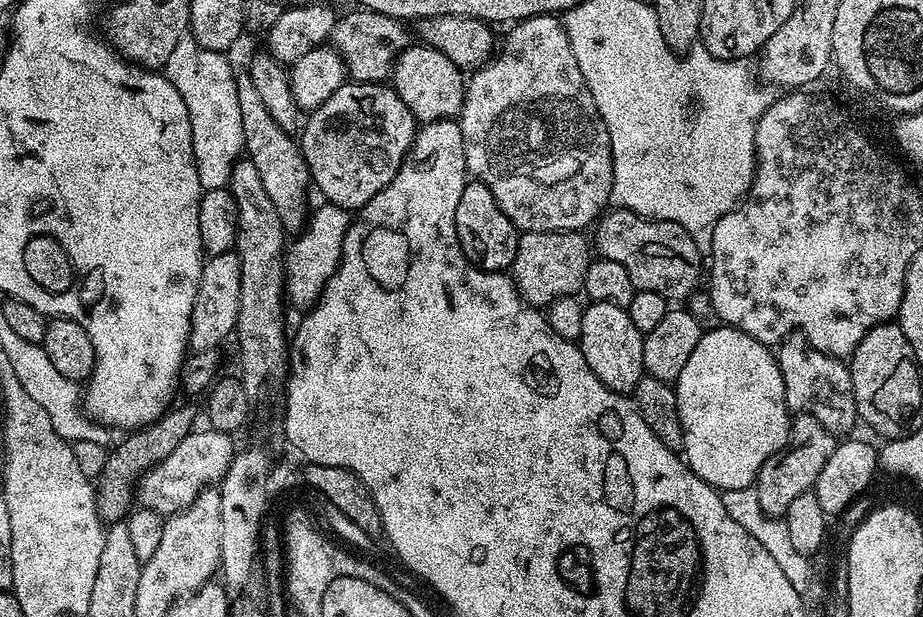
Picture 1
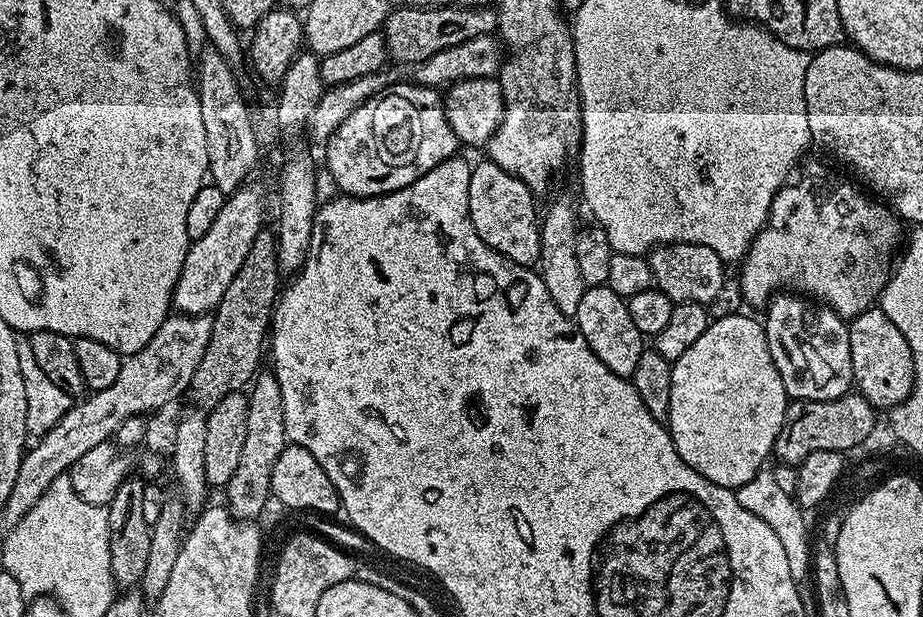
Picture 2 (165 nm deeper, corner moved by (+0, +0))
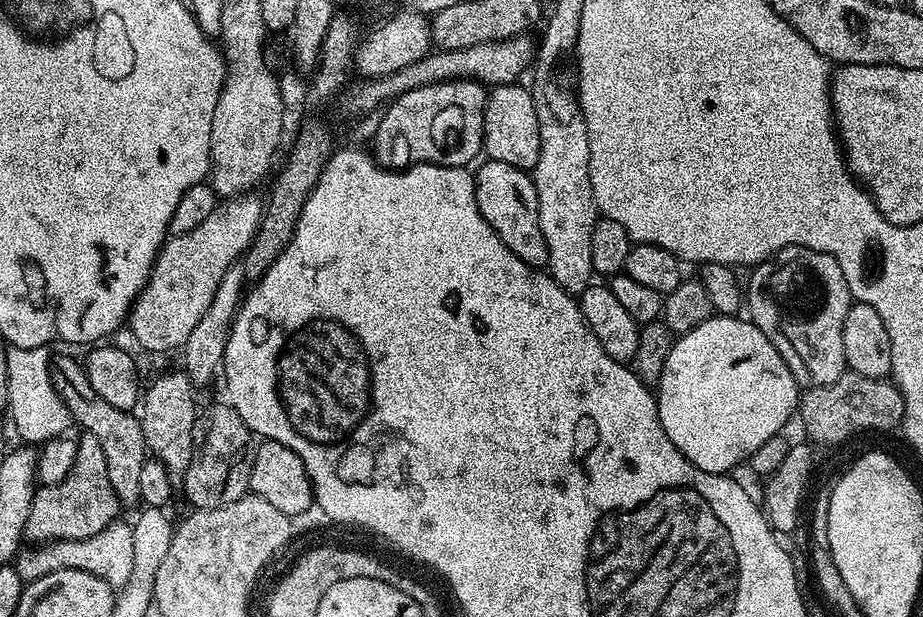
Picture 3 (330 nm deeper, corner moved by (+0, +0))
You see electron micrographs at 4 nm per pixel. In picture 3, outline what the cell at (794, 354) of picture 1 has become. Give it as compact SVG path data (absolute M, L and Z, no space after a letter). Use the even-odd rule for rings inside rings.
M790 244L775 256L770 256L751 269L752 277L749 278L748 284L746 280L746 316L752 321L754 326L758 326L758 330L762 330L762 334L766 334L766 338L770 338L770 342L778 350L778 354L782 354L782 358L786 362L786 366L790 366L790 374L794 374L797 385L801 389L817 388L818 386L826 386L830 382L834 382L846 370L846 350L842 350L842 326L846 322L846 314L852 307L854 301L850 293L848 293L848 283L846 282L846 274L842 274L842 266L838 266L838 262L830 254L819 252L818 250L810 250L803 248L797 244Z

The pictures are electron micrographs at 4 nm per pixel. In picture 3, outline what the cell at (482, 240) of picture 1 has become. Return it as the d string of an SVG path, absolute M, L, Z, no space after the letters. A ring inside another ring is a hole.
M485 159L480 169L475 169L476 205L486 222L502 238L504 245L522 262L532 268L543 269L548 262L548 247L542 238L542 226L538 226L538 194L531 175L523 168L515 168L506 162Z

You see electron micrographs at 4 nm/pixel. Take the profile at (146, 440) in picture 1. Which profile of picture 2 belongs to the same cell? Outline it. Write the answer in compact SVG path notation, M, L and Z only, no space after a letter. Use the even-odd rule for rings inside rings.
M263 228L241 269L230 282L229 289L223 294L222 302L214 310L210 343L186 393L195 407L211 410L226 394L243 391L255 379L261 367L262 352L266 350L275 302L279 299L280 279L282 273L277 265L276 236L271 229Z

